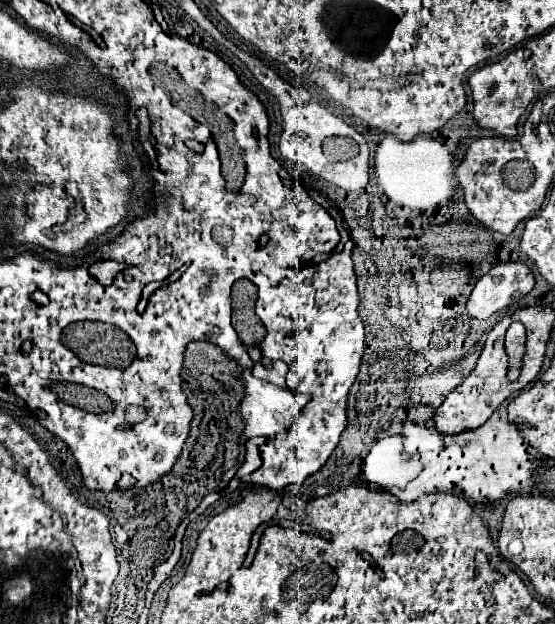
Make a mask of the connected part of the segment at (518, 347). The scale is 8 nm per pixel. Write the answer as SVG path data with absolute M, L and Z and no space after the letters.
M514 322L506 332L506 352L510 358L510 376L518 376L518 358L525 352L526 330L521 322Z

